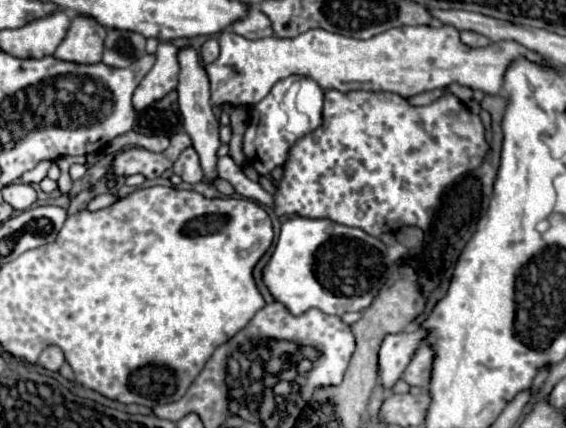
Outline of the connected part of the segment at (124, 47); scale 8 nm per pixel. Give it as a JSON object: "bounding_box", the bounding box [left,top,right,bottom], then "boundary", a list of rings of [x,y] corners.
{"bounding_box":[103,30,145,68],"boundary":[[[109,30],[105,38],[103,62],[111,68],[127,68],[145,54],[145,38],[135,32]]]}

